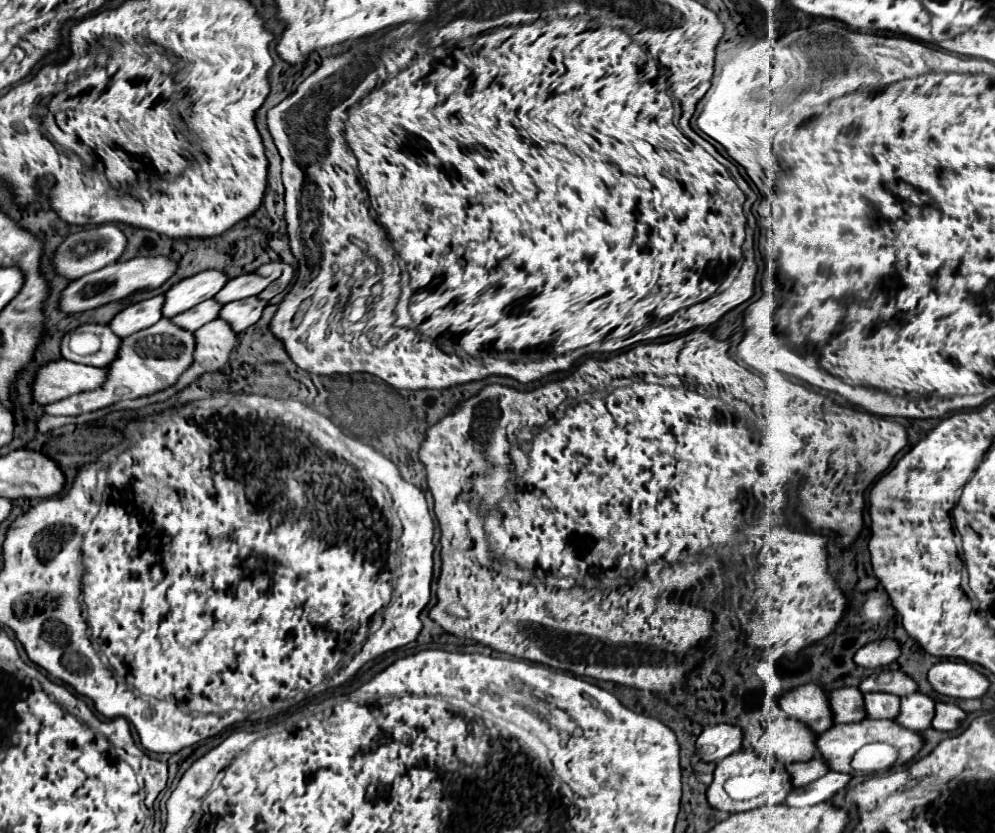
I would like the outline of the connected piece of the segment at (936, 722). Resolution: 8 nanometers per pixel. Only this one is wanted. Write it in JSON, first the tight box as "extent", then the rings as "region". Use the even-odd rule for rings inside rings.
{"extent":[932,703,966,731],"region":[[[936,703],[936,715],[932,719],[932,727],[936,731],[954,731],[964,719],[966,719],[966,713],[958,705]]]}

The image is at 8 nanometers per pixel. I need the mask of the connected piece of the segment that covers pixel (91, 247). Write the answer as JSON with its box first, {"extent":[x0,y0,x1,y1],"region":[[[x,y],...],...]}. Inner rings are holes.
{"extent":[50,225,126,281],"region":[[[98,225],[98,227],[82,229],[82,231],[68,235],[64,239],[64,243],[50,257],[50,265],[54,267],[54,271],[60,277],[66,277],[68,281],[72,281],[72,279],[78,279],[86,273],[98,271],[98,269],[114,263],[122,255],[124,247],[126,247],[126,237],[116,225]]]}

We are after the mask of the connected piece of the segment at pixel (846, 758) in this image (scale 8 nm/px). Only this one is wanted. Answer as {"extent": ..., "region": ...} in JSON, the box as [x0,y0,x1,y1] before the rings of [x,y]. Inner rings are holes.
{"extent":[816,719,924,775],"region":[[[864,719],[864,721],[848,723],[848,725],[832,725],[832,729],[824,731],[822,735],[818,735],[818,739],[816,739],[816,757],[824,759],[830,771],[856,775],[854,769],[850,767],[852,755],[854,755],[860,747],[864,747],[864,745],[868,745],[868,743],[890,743],[892,747],[898,749],[898,763],[906,763],[906,761],[910,761],[910,759],[922,749],[924,739],[920,737],[920,733],[912,733],[912,731],[908,731],[908,729],[902,729],[900,725],[896,725],[896,723],[890,721],[890,719],[884,719],[884,721],[870,721],[870,719]]]}

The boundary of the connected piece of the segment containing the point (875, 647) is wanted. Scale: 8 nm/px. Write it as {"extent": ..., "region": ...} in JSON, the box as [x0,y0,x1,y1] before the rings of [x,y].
{"extent":[854,639,900,669],"region":[[[884,639],[884,641],[874,641],[864,645],[856,655],[854,663],[862,669],[884,669],[890,663],[894,663],[900,655],[900,645],[894,639]]]}

